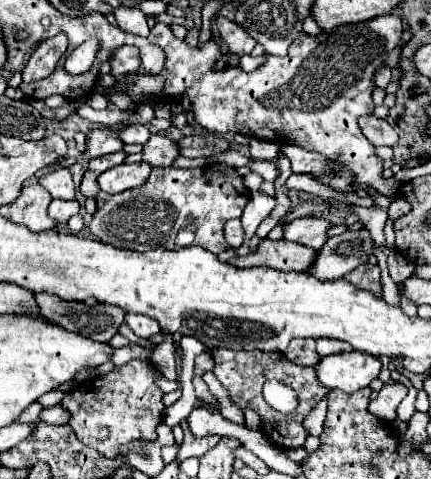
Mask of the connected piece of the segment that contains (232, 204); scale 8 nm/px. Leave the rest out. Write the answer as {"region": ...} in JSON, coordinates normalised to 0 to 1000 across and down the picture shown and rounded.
{"region":[[[485,342],[471,351],[439,351],[439,355],[415,355],[415,351],[355,351],[346,363],[346,376],[323,388],[290,397],[281,405],[225,405],[225,443],[216,447],[216,459],[206,468],[211,489],[258,514],[271,518],[304,518],[304,522],[350,522],[360,514],[378,518],[406,518],[406,497],[415,476],[443,455],[457,472],[452,480],[452,509],[476,514],[485,526],[508,530],[531,518],[531,509],[517,497],[517,472],[536,455],[555,455],[564,447],[568,426],[578,422],[578,397],[564,384],[564,372],[550,363],[545,351],[527,342]]]}

